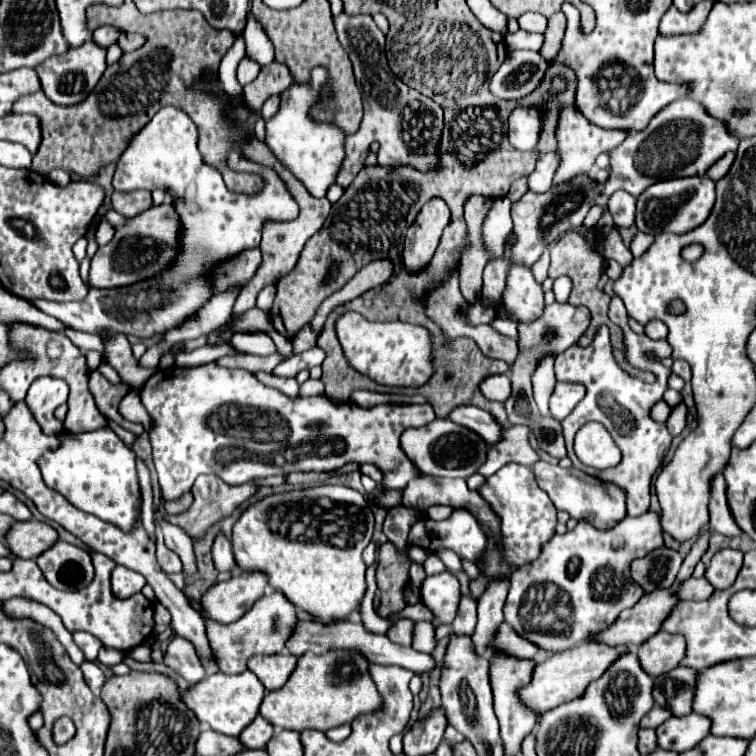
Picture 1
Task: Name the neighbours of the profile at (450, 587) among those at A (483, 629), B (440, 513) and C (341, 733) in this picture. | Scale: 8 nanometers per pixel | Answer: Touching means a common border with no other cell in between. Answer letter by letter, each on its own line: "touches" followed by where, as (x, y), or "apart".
A: apart
B: apart
C: apart

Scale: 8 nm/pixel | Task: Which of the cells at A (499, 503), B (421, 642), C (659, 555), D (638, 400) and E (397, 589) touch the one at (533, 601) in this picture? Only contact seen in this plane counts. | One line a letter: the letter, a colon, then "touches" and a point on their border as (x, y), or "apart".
A: touches (536, 558)
B: apart
C: touches (629, 568)
D: touches (637, 515)
E: apart

